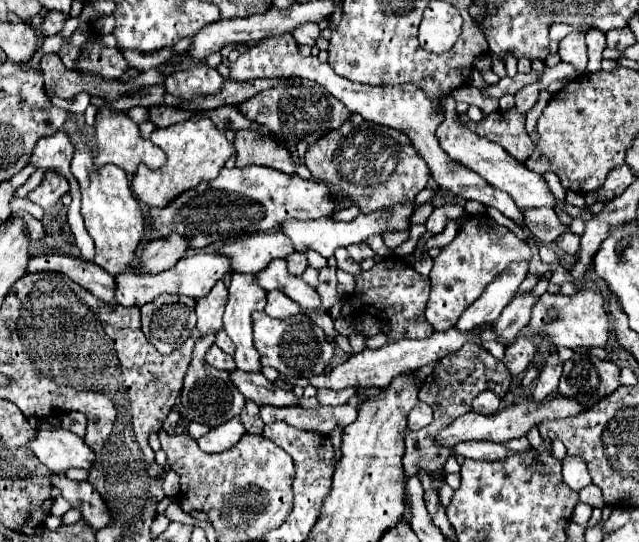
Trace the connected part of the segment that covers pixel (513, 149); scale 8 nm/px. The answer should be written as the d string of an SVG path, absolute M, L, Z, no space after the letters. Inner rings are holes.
M499 109L487 115L481 123L477 123L475 133L491 139L493 143L499 143L519 163L525 163L525 159L535 149L535 143L525 131L525 115L521 115L517 109Z

